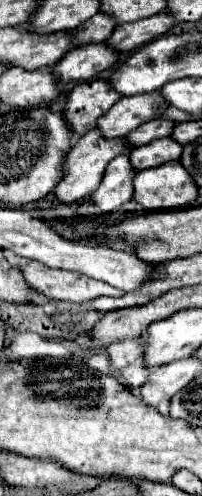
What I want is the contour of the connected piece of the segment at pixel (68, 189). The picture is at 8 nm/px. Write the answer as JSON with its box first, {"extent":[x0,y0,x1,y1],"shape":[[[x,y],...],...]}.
{"extent":[54,129,134,203],"shape":[[[92,129],[90,133],[82,135],[74,143],[74,149],[70,149],[70,157],[66,157],[66,177],[62,177],[62,181],[54,189],[56,197],[60,201],[64,201],[64,203],[72,203],[72,201],[78,201],[82,197],[92,195],[98,189],[98,185],[100,185],[100,181],[104,177],[104,169],[106,169],[108,161],[118,157],[118,155],[126,155],[132,149],[134,147],[124,137],[120,137],[120,139],[106,139],[100,133],[100,129]]]}

